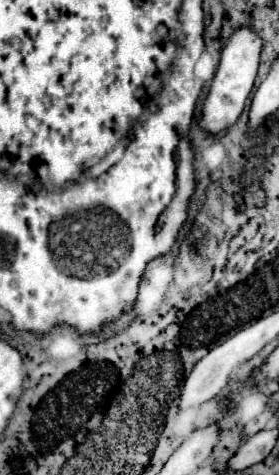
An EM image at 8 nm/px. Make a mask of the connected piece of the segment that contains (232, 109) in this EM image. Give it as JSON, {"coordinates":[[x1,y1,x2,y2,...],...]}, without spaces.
{"coordinates":[[239,28,229,38,227,46,221,52,221,62,217,68,217,74,213,78,213,84,209,88,209,94,201,106,201,128,211,132,213,136,221,136,227,132,237,118,241,116,245,102,249,98,249,92,253,88,257,66,259,66,259,54,261,54,261,38,253,28]]}

